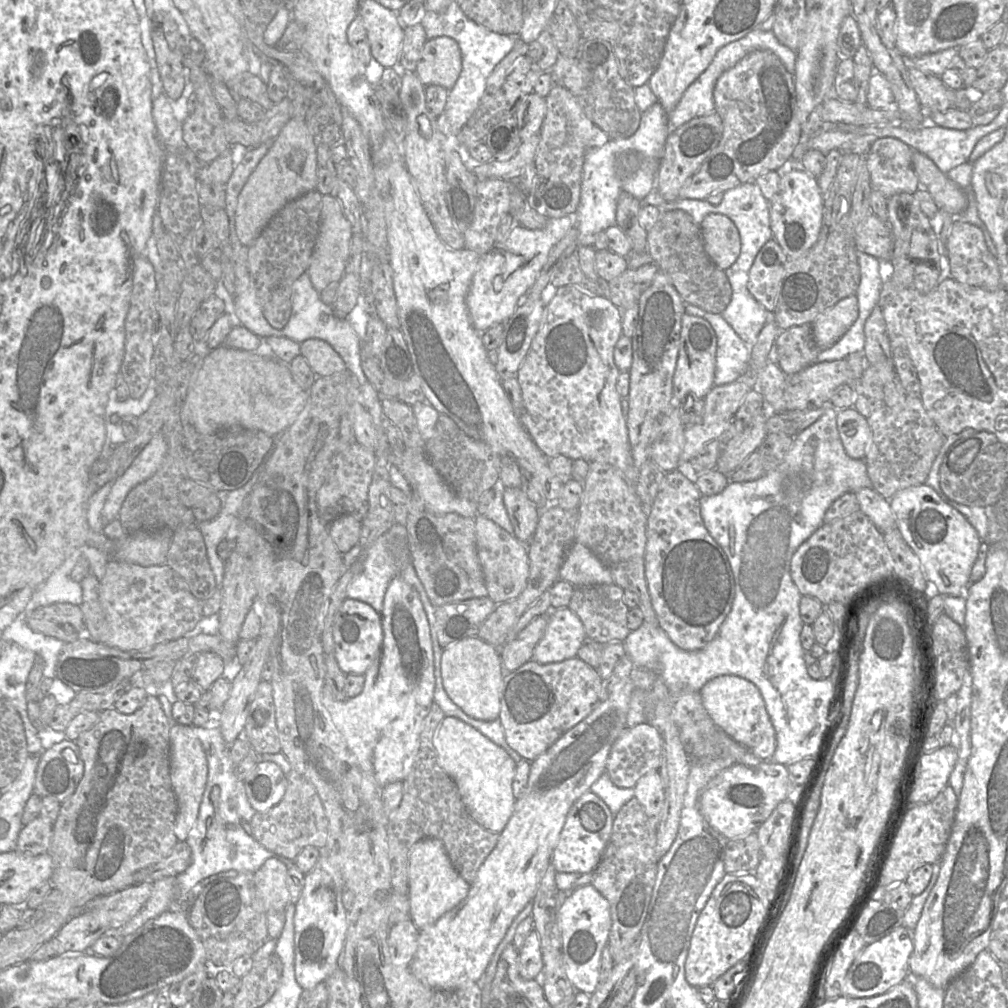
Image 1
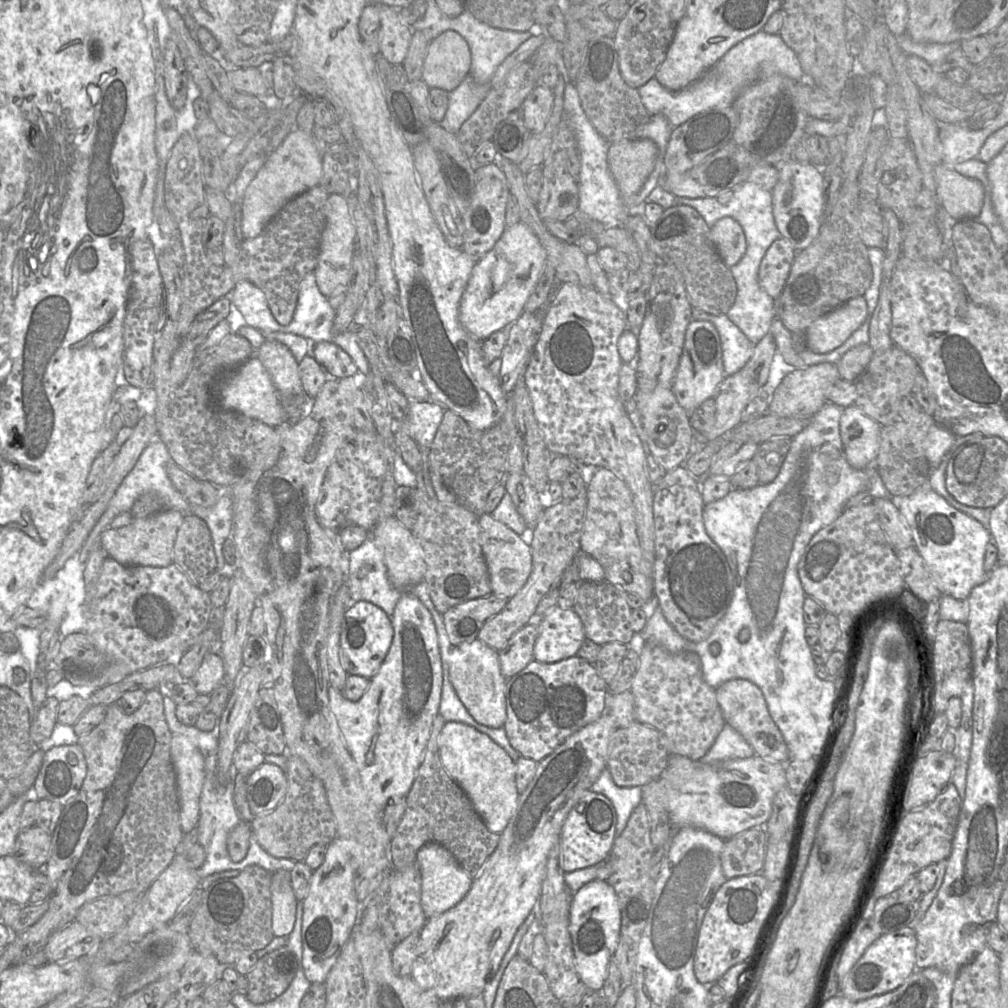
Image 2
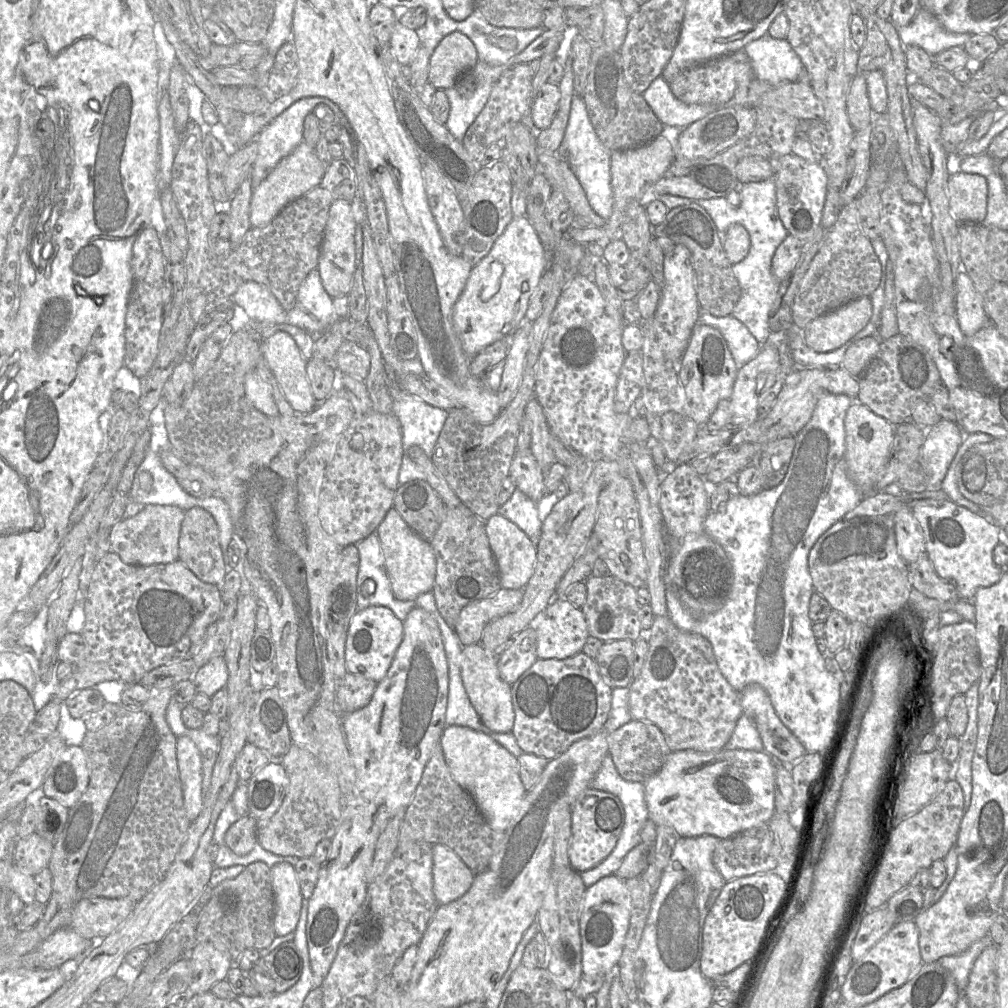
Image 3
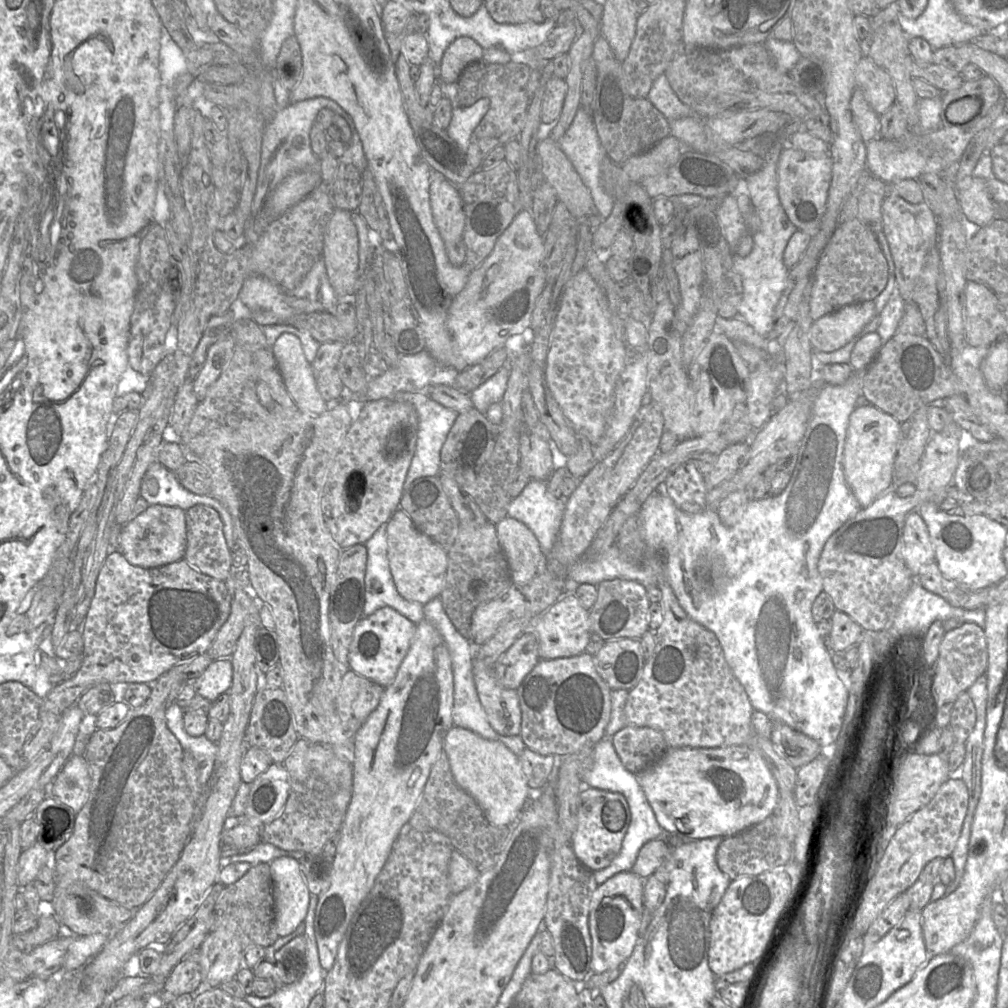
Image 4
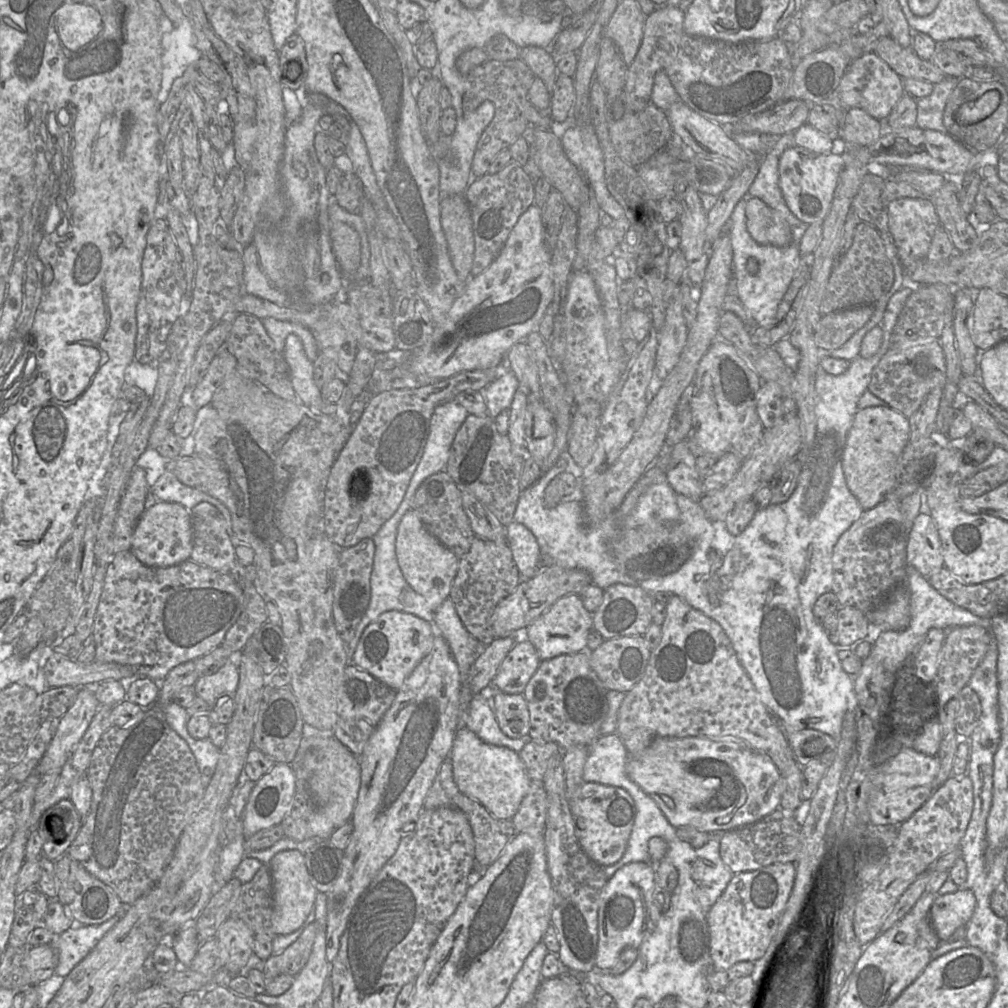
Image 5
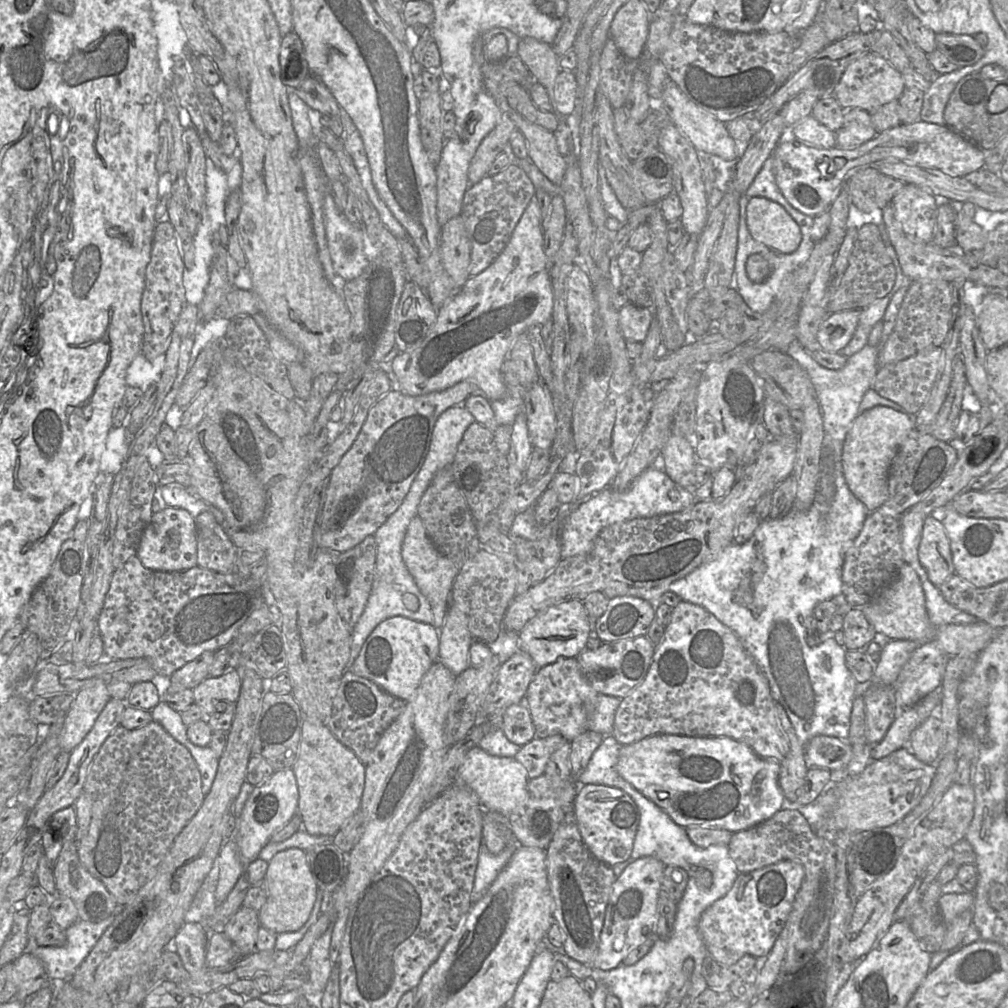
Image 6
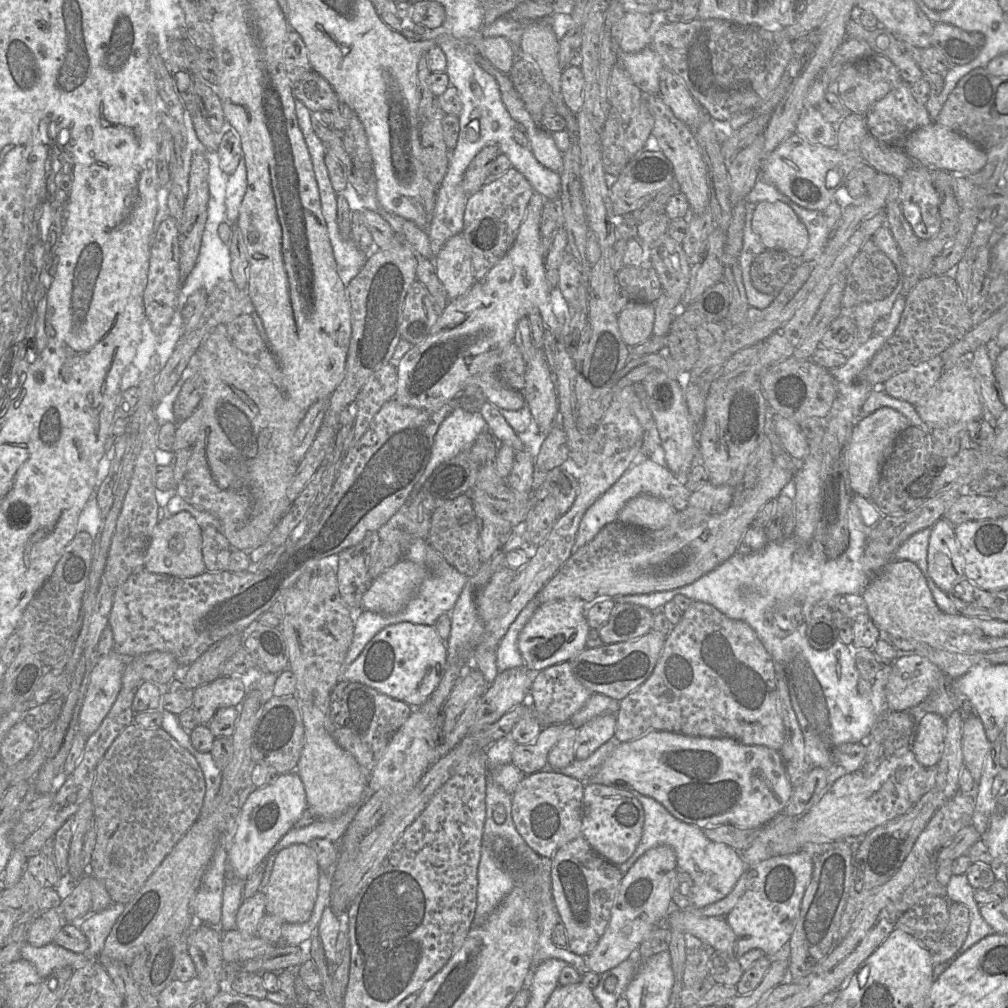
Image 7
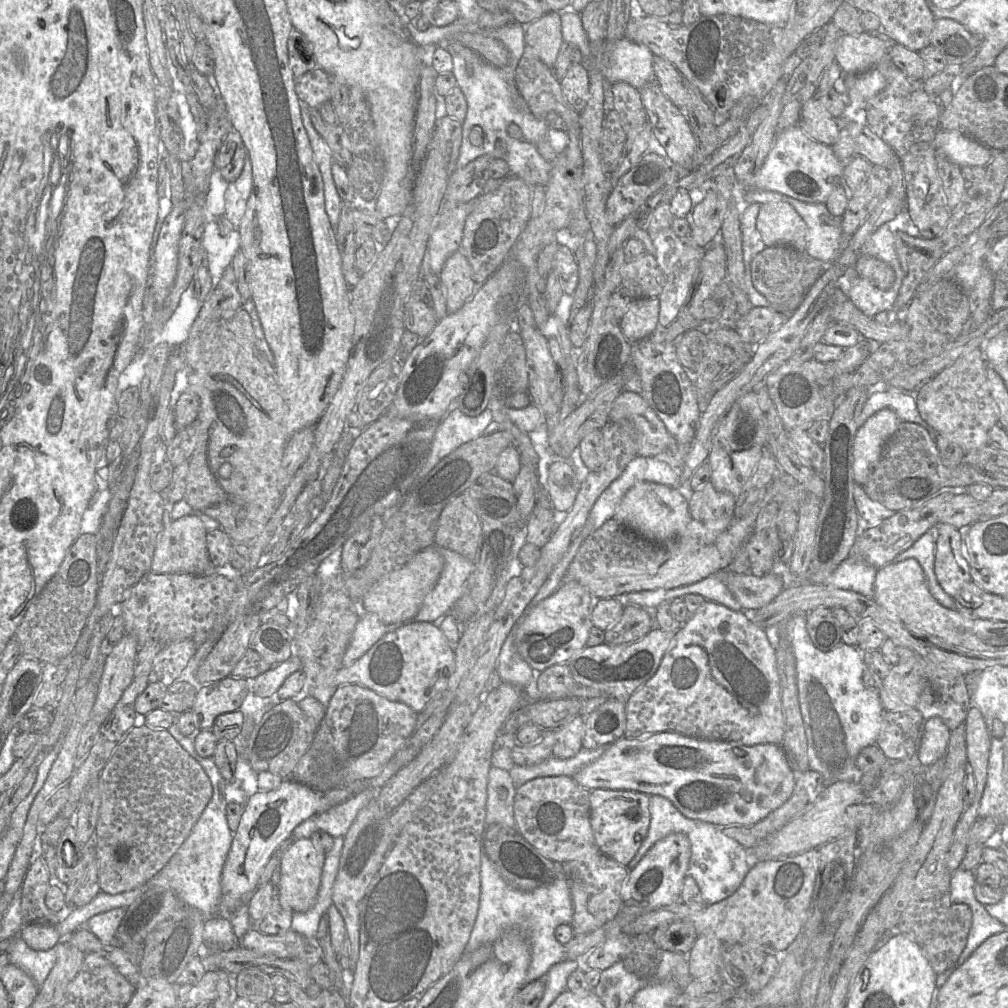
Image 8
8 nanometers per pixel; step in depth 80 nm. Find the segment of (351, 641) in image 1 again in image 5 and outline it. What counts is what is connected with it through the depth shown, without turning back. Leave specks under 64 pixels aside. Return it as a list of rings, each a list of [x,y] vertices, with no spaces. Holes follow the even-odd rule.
[[[387,611],[364,630],[352,657],[352,664],[398,691],[421,660],[432,650],[436,630],[433,622],[412,614]]]

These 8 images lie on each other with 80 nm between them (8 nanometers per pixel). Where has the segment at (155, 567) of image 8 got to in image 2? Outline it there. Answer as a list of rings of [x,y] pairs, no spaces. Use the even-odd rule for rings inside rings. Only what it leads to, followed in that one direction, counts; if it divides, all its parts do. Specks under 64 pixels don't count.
[[[165,509],[157,514],[134,519],[127,526],[107,528],[101,534],[101,547],[116,561],[127,566],[165,567],[173,561],[173,546],[184,514],[175,509]]]

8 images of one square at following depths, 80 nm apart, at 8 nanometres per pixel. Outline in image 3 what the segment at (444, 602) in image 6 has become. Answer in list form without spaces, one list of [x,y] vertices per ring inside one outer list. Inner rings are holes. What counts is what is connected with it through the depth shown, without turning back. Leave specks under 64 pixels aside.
[[[393,507],[387,512],[376,533],[395,597],[403,601],[416,601],[421,594],[432,591],[436,575],[436,557],[430,542],[414,532]]]

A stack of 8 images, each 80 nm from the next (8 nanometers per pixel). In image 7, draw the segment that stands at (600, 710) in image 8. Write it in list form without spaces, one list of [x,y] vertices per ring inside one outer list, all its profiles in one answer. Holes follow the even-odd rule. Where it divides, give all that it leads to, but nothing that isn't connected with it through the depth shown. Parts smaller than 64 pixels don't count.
[[[606,713],[591,719],[578,728],[575,740],[575,759],[587,759],[599,747],[614,738],[616,722],[616,714]]]

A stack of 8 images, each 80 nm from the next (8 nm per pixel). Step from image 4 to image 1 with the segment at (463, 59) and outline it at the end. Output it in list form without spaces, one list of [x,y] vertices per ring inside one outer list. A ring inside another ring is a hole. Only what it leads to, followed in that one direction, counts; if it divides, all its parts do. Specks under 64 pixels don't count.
[[[438,36],[425,42],[415,74],[425,86],[439,85],[450,90],[461,70],[458,43],[451,37]]]

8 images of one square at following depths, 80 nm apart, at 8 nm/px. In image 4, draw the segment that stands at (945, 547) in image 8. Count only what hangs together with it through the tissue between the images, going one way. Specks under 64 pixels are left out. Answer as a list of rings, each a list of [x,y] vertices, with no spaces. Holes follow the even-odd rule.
[[[911,512],[906,520],[902,537],[902,557],[913,575],[924,565],[935,562],[935,550],[928,527],[917,512]]]

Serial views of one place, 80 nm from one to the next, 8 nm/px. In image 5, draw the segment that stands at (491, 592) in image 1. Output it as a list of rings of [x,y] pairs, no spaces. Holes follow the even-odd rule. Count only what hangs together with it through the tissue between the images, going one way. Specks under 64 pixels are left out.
[[[513,521],[507,525],[506,541],[520,573],[520,582],[531,579],[540,565],[547,566],[535,536],[523,524]]]

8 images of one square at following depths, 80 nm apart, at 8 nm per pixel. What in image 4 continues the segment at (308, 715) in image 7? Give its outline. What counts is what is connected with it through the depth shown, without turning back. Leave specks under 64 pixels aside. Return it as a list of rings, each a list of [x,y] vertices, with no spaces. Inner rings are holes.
[[[299,738],[297,740],[292,751],[290,752],[288,757],[283,762],[283,765],[286,768],[286,770],[289,774],[289,778],[290,778],[289,797],[288,797],[288,800],[287,800],[287,803],[286,803],[286,806],[285,806],[283,812],[276,819],[274,819],[272,822],[262,825],[261,840],[263,840],[264,842],[273,844],[274,846],[281,848],[283,850],[287,850],[287,851],[299,850],[299,851],[304,851],[307,853],[320,852],[323,849],[326,842],[328,841],[328,839],[335,833],[339,832],[339,830],[341,828],[345,813],[347,811],[347,807],[349,805],[349,802],[350,802],[351,796],[352,796],[353,765],[351,763],[348,763],[348,762],[340,759],[335,754],[335,752],[333,751],[332,748],[322,745],[322,744],[319,744],[319,743],[311,742],[304,738]]]

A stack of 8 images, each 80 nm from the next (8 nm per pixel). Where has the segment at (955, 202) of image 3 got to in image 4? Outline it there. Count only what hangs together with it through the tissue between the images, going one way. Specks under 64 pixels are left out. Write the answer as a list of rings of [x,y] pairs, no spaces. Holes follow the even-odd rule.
[[[972,177],[969,186],[957,194],[960,211],[966,221],[985,226],[997,218],[997,207],[992,200],[986,182]]]

